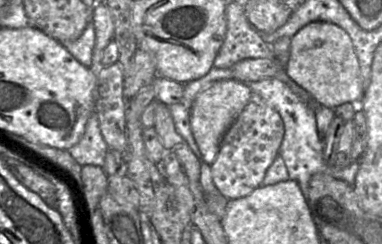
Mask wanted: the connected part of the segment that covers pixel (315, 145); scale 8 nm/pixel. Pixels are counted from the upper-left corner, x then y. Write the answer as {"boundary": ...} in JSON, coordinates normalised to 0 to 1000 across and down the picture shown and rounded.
{"boundary":[[[723,320],[636,340],[644,340],[662,385],[675,389],[733,471],[743,508],[743,561],[730,607],[730,635],[746,664],[757,730],[780,750],[804,824],[809,799],[809,742],[825,709],[856,705],[877,730],[895,734],[927,758],[935,705],[940,701],[940,656],[921,660],[901,689],[880,689],[856,676],[846,639],[848,582],[838,574],[832,553],[819,426],[785,406],[764,377],[751,340]]]}

